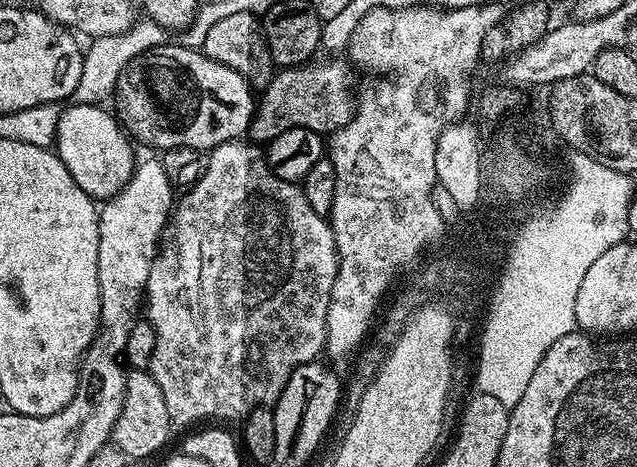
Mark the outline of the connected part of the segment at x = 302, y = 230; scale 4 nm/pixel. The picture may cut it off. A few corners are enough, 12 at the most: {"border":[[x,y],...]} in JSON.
{"border":[[241,139],[158,242],[148,371],[241,421],[323,355],[329,219]]}

